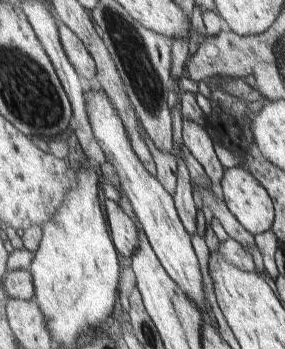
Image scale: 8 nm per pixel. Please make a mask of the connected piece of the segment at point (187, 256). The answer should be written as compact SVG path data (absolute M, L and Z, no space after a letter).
M84 81L89 120L98 144L105 153L106 159L115 165L122 187L130 198L134 211L162 265L180 284L180 287L188 294L188 297L191 297L191 300L201 309L202 313L205 314L204 309L206 309L208 297L206 297L206 287L204 287L200 261L198 261L198 255L196 255L194 245L192 245L192 235L182 225L182 219L180 219L180 215L176 211L172 195L160 183L160 180L144 167L143 161L132 147L130 134L127 132L123 119L119 116L113 103L107 98L101 87L95 81Z

